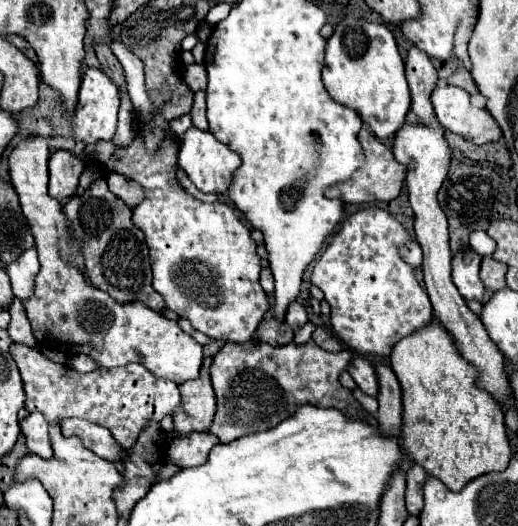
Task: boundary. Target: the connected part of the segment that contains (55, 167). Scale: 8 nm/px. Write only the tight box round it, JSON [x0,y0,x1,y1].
[48,150,84,200]

